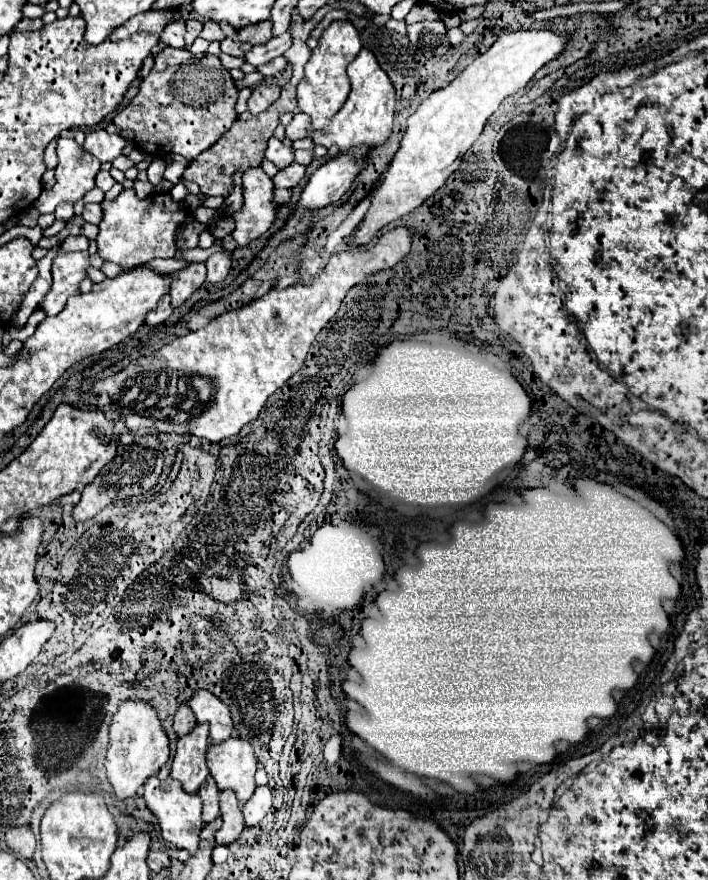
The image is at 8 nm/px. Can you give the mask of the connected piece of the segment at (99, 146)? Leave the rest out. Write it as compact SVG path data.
M94 129L86 133L84 149L90 151L100 161L112 161L118 155L122 155L124 147L130 145L128 139L120 137L118 133L106 133L104 129Z

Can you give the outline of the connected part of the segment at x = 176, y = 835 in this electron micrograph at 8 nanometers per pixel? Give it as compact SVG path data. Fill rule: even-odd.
M152 775L146 779L146 785L142 787L142 797L148 805L148 809L158 817L160 821L160 829L162 829L162 837L168 843L174 843L180 849L186 849L190 855L196 853L198 849L198 839L200 839L200 831L204 827L200 811L202 811L202 799L196 793L186 793L182 789L182 785L178 785L178 781L174 781L172 777L168 779L160 779L158 775Z

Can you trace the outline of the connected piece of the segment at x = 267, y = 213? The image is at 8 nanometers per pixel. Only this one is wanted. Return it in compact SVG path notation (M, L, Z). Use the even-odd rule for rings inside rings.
M258 167L248 169L242 177L244 187L244 205L238 213L234 213L236 229L232 235L238 245L246 245L248 241L266 233L276 217L276 205L272 203L272 179Z

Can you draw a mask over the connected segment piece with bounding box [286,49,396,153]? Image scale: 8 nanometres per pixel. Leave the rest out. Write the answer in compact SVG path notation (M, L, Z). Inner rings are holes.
M362 49L358 57L348 65L348 77L352 83L352 91L342 105L342 109L330 119L328 129L324 131L312 131L311 119L303 112L296 113L292 123L286 127L286 139L296 141L298 139L312 139L314 145L332 147L338 145L340 153L350 153L358 145L366 145L368 153L372 153L376 147L384 145L390 139L392 133L392 119L396 111L396 89L390 81L390 77L382 71L372 51Z

